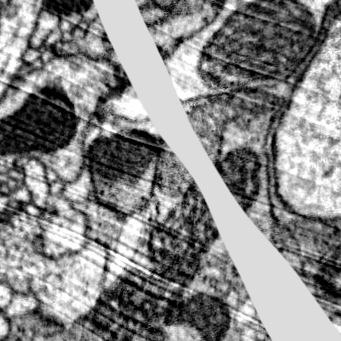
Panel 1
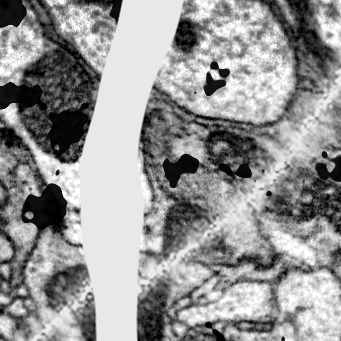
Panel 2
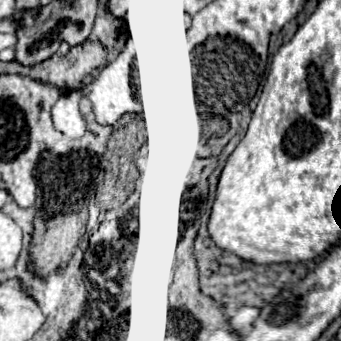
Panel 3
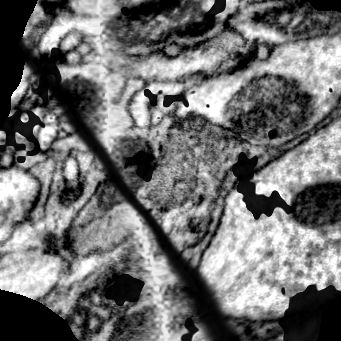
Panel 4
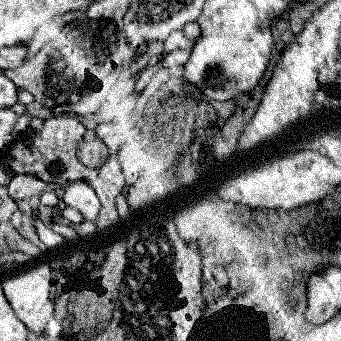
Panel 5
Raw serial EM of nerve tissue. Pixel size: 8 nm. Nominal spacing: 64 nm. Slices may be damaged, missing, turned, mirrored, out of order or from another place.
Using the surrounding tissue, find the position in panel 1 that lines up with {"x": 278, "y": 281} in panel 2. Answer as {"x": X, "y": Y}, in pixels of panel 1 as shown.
{"x": 83, "y": 258}

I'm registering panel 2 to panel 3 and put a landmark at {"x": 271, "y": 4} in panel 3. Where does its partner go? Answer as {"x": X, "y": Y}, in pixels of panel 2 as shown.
{"x": 15, "y": 31}

